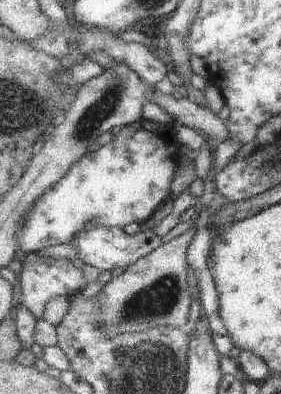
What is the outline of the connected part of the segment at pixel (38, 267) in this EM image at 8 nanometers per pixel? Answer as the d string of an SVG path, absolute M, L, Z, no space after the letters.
M39 253L28 254L21 272L22 304L25 305L40 322L46 314L46 304L56 296L69 296L84 292L88 286L88 278L80 268L76 268L68 259L46 259Z

